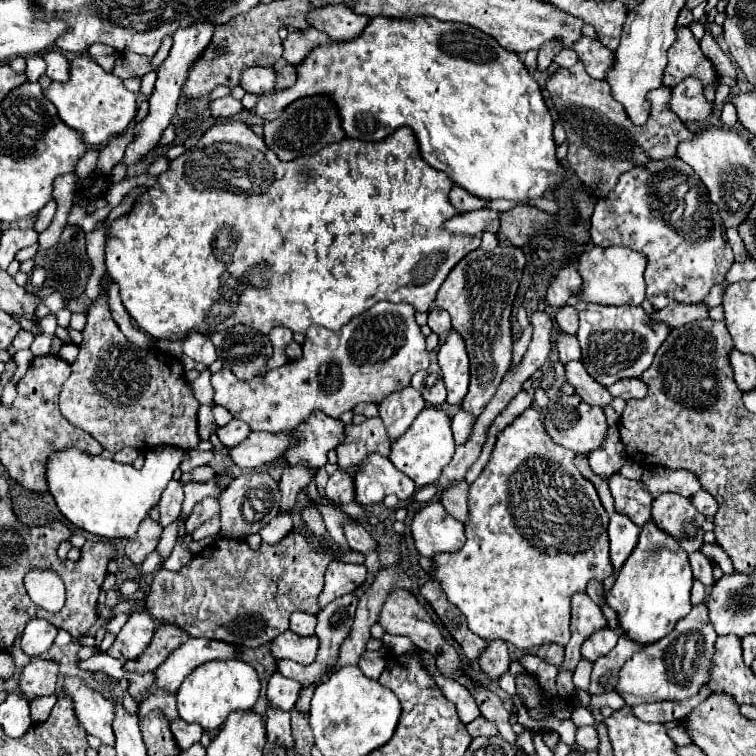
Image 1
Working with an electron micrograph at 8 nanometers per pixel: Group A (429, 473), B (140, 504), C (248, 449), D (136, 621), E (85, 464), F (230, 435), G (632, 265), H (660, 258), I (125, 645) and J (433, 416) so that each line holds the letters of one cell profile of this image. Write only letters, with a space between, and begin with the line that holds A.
A J
B E
C
D I
F
G
H

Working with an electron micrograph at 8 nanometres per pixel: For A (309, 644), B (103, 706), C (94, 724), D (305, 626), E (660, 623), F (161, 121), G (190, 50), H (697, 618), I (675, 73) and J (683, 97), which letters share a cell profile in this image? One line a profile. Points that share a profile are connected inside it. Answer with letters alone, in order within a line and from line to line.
A
B C
D
E
F G
H
I
J

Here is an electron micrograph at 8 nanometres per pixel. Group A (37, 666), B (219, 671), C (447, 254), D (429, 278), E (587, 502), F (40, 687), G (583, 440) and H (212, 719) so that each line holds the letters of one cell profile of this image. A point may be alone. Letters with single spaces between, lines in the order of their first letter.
A F
B H
C D
E
G

